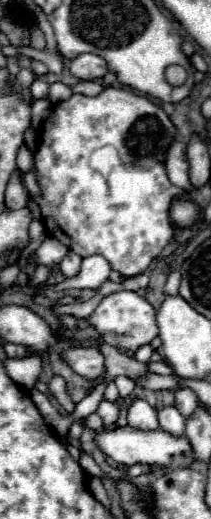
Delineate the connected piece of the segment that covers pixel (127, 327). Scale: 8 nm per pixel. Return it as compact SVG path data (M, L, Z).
M118 291L118 293L104 297L102 303L96 307L96 311L88 317L88 321L92 327L98 329L98 333L102 337L108 337L108 341L116 339L112 345L116 345L118 349L124 349L124 351L138 351L138 347L150 343L158 335L154 307L134 291Z

